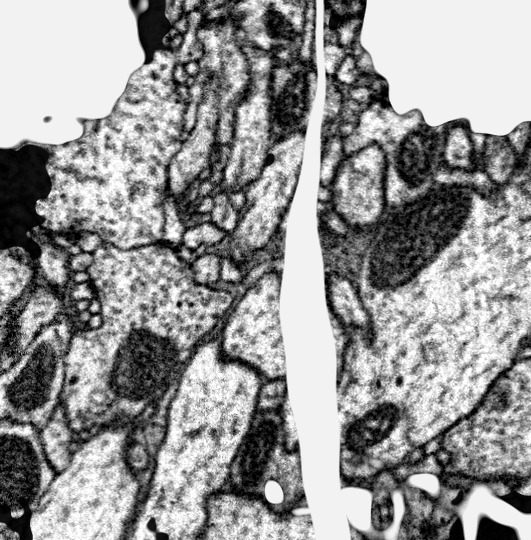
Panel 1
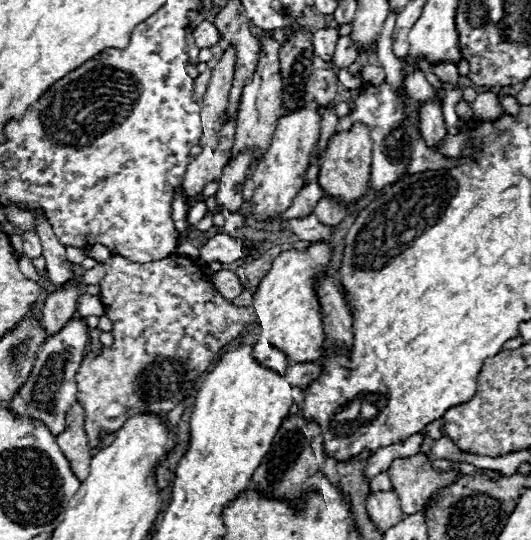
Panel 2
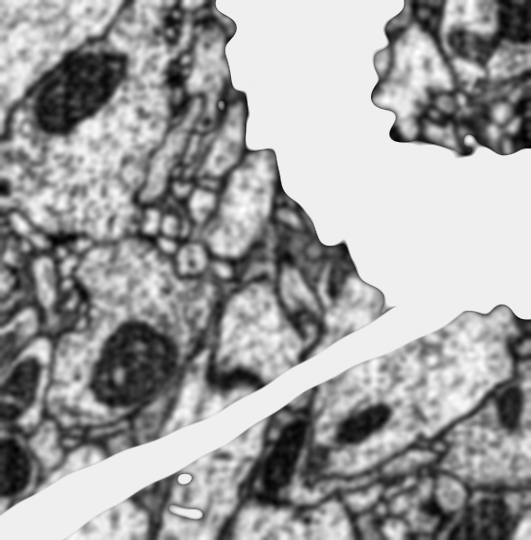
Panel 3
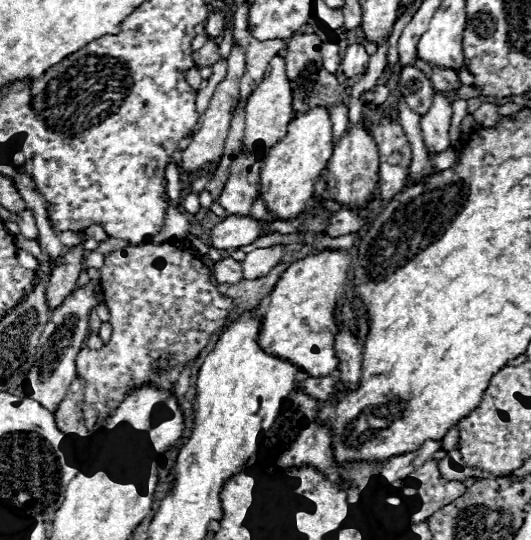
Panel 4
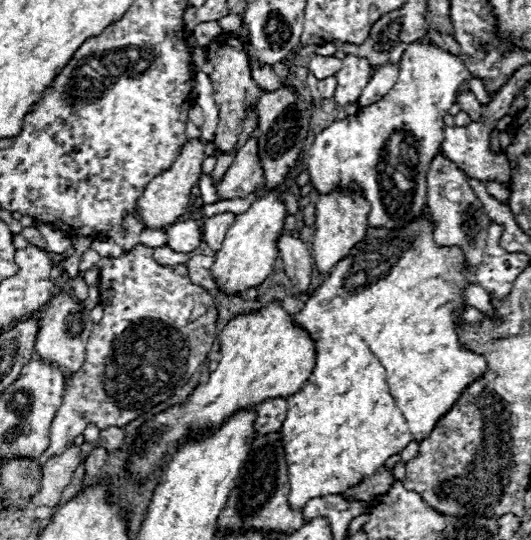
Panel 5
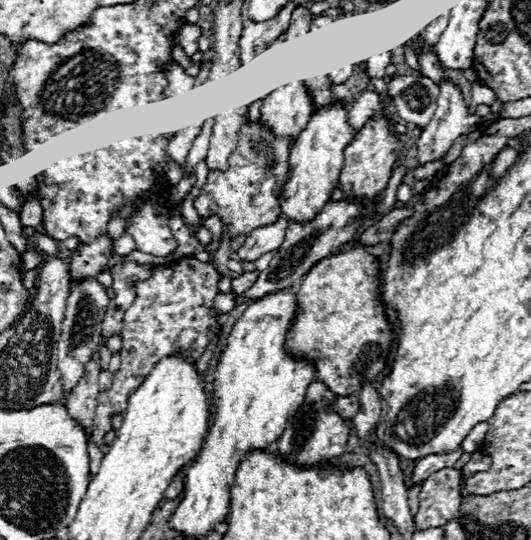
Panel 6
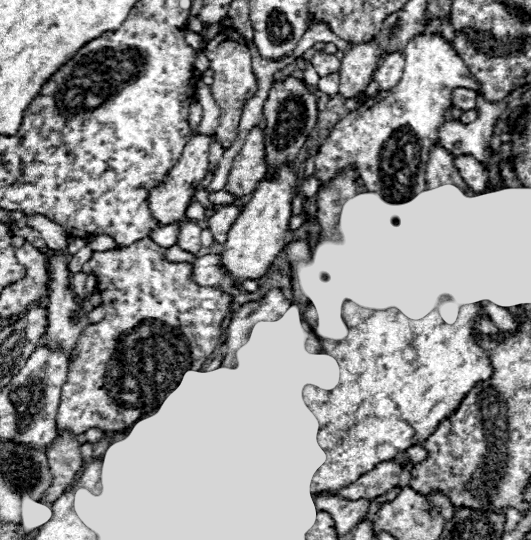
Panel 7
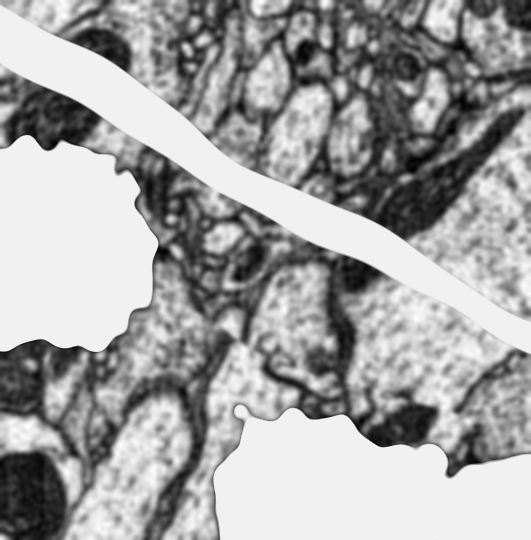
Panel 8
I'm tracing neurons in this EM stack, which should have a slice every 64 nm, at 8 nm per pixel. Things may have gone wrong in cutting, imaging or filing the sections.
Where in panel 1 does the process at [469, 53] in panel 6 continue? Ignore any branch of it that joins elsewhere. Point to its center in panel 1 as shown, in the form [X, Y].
[410, 130]

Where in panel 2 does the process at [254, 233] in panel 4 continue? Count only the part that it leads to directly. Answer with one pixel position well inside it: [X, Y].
[221, 248]

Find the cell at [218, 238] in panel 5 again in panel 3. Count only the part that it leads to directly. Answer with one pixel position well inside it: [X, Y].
[199, 207]

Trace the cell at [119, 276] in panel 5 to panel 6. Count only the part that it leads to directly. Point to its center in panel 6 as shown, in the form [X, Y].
[173, 315]

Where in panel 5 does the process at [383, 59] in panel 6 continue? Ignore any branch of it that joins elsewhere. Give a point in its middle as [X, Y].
[327, 86]

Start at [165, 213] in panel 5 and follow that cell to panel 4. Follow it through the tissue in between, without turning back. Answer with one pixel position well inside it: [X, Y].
[208, 146]

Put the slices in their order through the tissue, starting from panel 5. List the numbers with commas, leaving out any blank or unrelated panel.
5, 7, 3, 1, 2, 4, 8, 6

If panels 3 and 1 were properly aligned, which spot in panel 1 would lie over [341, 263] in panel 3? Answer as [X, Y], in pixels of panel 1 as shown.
[376, 258]

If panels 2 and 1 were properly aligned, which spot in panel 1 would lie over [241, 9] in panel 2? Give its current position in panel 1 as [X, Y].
[231, 24]

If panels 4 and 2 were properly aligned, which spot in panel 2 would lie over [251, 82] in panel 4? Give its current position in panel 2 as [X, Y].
[247, 68]

